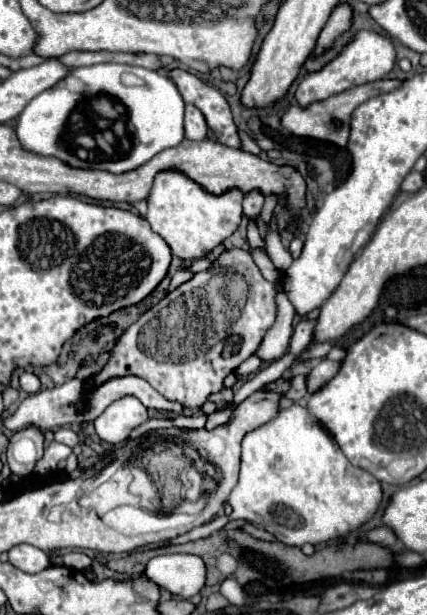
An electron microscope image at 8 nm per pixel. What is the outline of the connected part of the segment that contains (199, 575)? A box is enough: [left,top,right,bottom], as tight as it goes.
[143,555,207,599]

